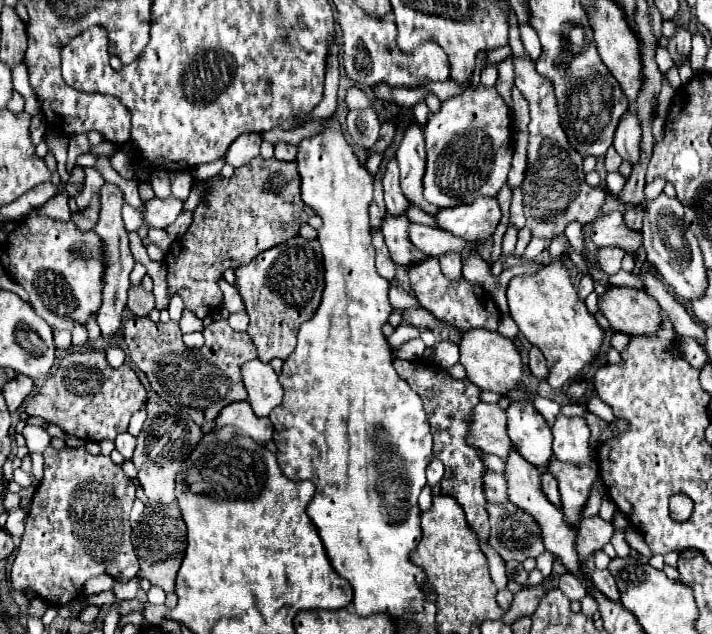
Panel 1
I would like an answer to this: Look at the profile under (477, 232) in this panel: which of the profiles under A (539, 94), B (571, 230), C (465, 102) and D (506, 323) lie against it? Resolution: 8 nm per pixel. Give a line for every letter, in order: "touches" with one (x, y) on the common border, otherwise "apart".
A: apart
B: apart
C: touches (467, 203)
D: apart

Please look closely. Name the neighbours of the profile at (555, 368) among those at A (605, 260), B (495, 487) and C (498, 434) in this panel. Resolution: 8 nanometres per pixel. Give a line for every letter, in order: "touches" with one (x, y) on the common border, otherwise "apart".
A: apart
B: apart
C: apart

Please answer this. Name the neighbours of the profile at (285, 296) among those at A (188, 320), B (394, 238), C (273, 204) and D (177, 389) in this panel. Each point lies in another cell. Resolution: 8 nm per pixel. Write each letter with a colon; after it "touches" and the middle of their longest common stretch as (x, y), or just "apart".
A: apart
B: apart
C: touches (265, 251)
D: touches (252, 343)

